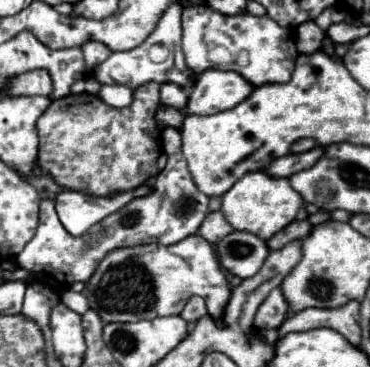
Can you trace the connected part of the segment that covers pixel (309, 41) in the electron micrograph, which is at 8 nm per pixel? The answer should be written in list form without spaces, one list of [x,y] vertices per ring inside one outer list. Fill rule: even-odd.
[[[303,22],[297,26],[297,52],[299,54],[315,54],[323,48],[323,40],[325,40],[325,32],[313,22]]]

